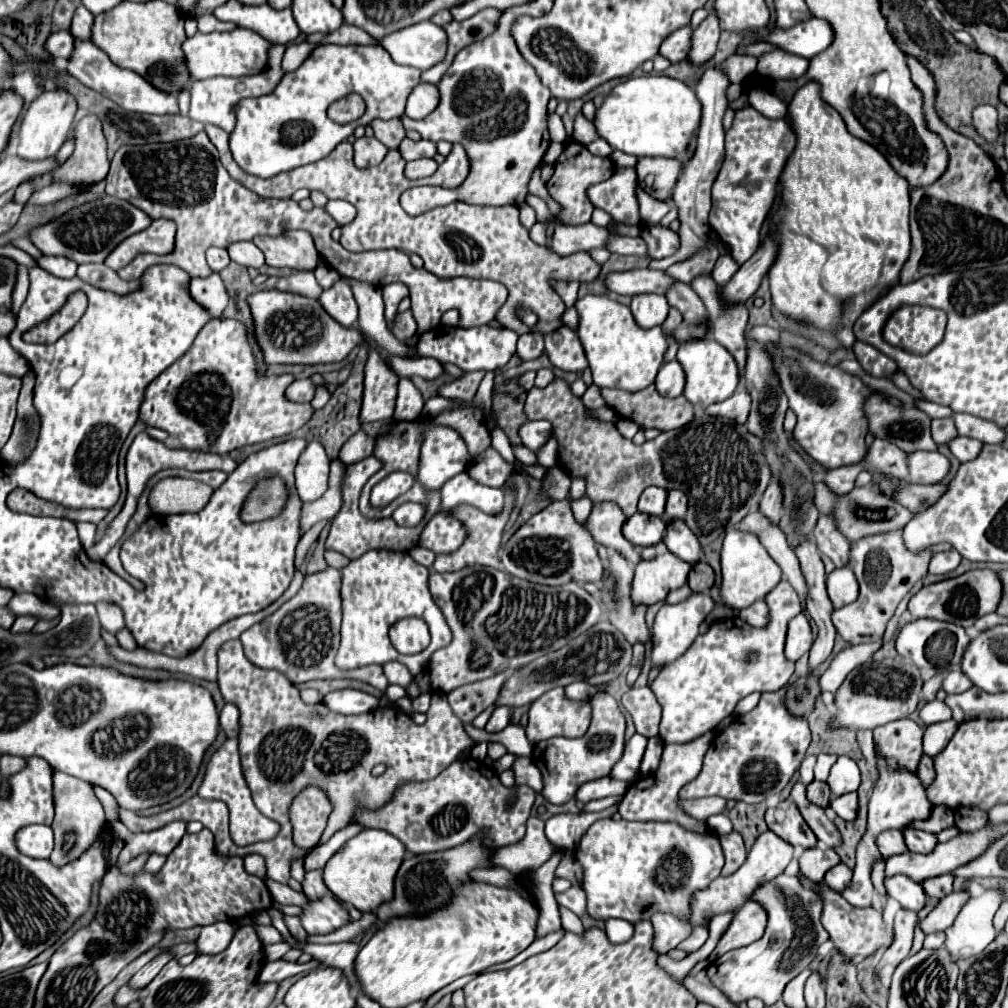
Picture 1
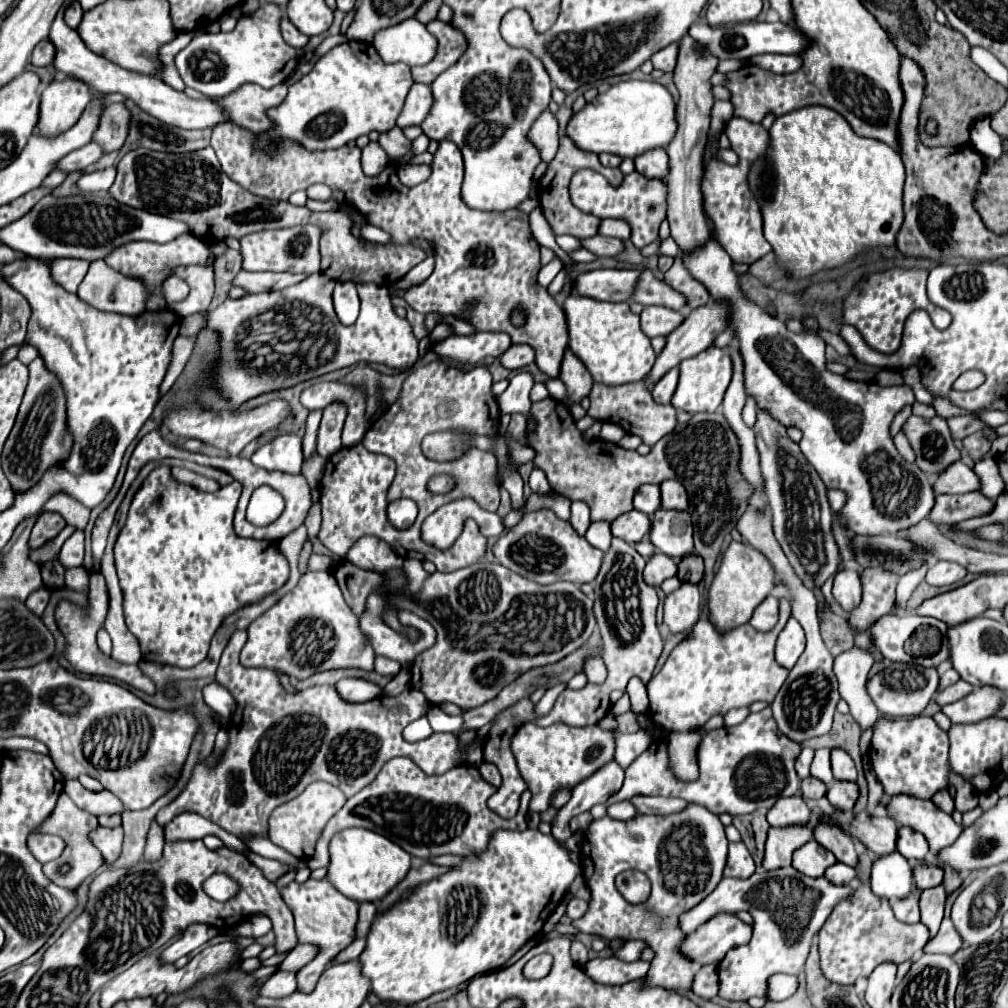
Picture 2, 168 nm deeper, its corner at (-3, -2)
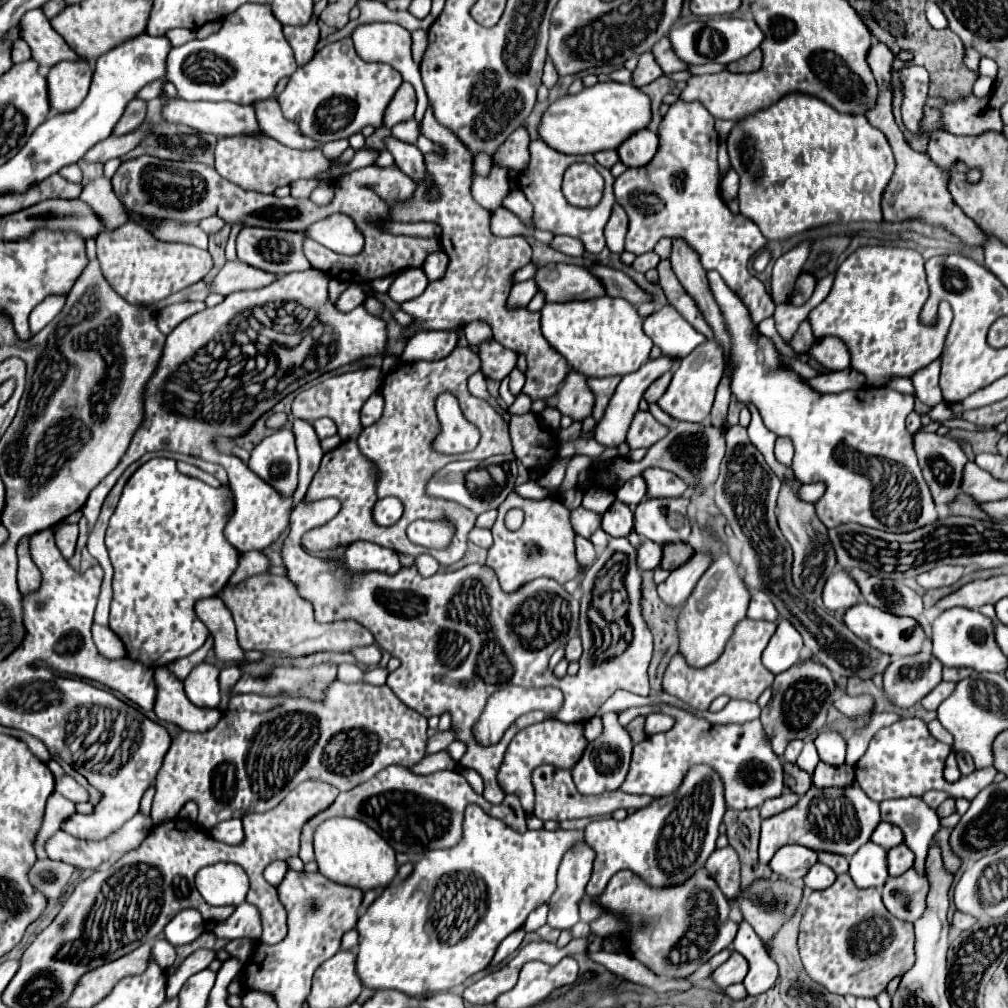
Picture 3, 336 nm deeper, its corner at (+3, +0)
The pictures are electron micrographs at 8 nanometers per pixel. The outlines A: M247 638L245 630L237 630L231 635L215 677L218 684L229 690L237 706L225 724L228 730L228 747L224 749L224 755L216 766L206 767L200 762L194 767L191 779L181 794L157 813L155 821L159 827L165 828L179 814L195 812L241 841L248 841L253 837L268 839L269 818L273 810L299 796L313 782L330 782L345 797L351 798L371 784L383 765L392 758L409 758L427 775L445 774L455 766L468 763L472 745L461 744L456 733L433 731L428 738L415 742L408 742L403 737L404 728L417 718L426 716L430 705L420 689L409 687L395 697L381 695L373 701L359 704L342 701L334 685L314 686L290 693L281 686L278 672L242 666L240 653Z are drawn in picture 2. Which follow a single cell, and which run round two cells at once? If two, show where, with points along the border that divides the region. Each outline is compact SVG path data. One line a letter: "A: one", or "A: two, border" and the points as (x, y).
A: one

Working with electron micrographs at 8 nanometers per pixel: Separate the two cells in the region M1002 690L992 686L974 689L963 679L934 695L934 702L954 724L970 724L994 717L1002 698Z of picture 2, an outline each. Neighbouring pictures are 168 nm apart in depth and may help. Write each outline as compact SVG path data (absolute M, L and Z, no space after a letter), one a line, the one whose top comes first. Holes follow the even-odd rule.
M963 679L957 680L957 682L951 684L945 690L936 693L934 695L934 702L938 706L943 707L950 702L957 702L957 700L964 699L970 692L973 692L973 686L970 686L969 682L964 682Z
M992 686L974 689L964 699L950 702L941 707L941 712L954 724L970 724L979 720L994 717L1002 698L1002 690Z

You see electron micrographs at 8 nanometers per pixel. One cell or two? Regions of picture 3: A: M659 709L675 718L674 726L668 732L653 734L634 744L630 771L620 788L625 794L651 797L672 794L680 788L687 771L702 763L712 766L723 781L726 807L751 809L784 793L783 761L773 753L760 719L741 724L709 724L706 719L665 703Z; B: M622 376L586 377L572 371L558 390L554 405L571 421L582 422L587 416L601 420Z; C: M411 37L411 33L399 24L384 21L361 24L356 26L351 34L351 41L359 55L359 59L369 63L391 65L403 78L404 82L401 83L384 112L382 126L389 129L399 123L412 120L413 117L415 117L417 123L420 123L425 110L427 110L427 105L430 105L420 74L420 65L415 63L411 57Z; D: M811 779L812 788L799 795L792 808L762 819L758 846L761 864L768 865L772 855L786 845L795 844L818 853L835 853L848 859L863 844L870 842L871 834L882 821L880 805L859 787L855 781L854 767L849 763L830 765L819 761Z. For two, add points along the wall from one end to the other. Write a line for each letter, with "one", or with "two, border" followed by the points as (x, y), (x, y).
A: one
B: two, border (587, 377), (585, 381), (593, 392), (595, 402), (592, 414)
C: two, border (404, 82), (409, 83), (415, 93), (414, 116)
D: two, border (854, 781), (841, 786), (831, 785), (822, 788), (813, 786)

